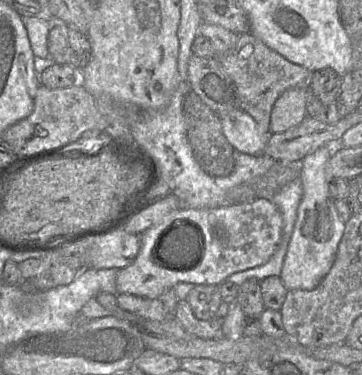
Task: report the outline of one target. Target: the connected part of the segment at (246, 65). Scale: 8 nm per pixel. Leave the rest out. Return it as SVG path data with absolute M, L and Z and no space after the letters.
M240 33L237 44L224 55L219 55L222 70L234 82L241 99L241 109L248 113L263 132L271 132L271 113L278 97L291 88L310 89L313 72L287 60L268 47L252 33Z

